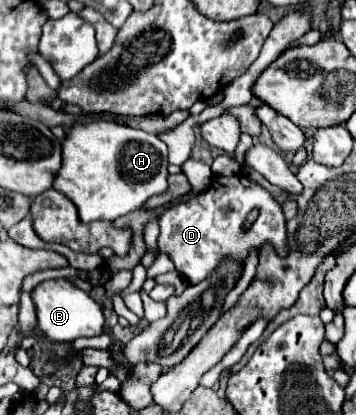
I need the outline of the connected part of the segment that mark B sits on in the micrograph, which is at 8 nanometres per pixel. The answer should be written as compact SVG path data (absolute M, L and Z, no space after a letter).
M65 278L45 280L31 290L31 298L37 312L37 328L43 334L43 338L51 342L73 342L81 336L103 334L103 314L99 304L73 282Z

